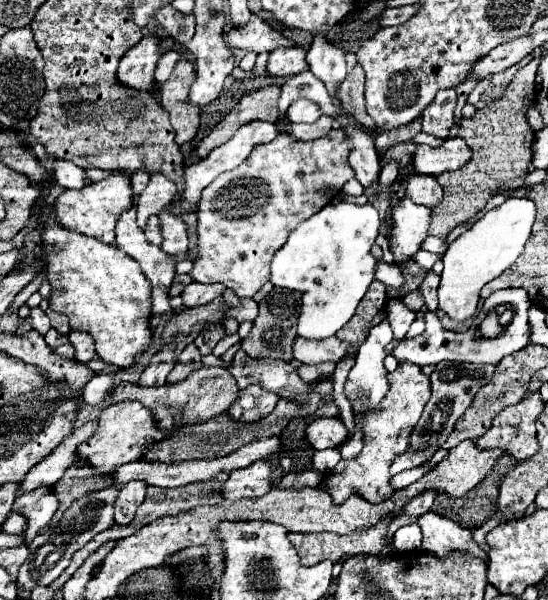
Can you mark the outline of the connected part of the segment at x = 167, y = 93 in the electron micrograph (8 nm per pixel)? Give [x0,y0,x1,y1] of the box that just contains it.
[160,60,200,146]

